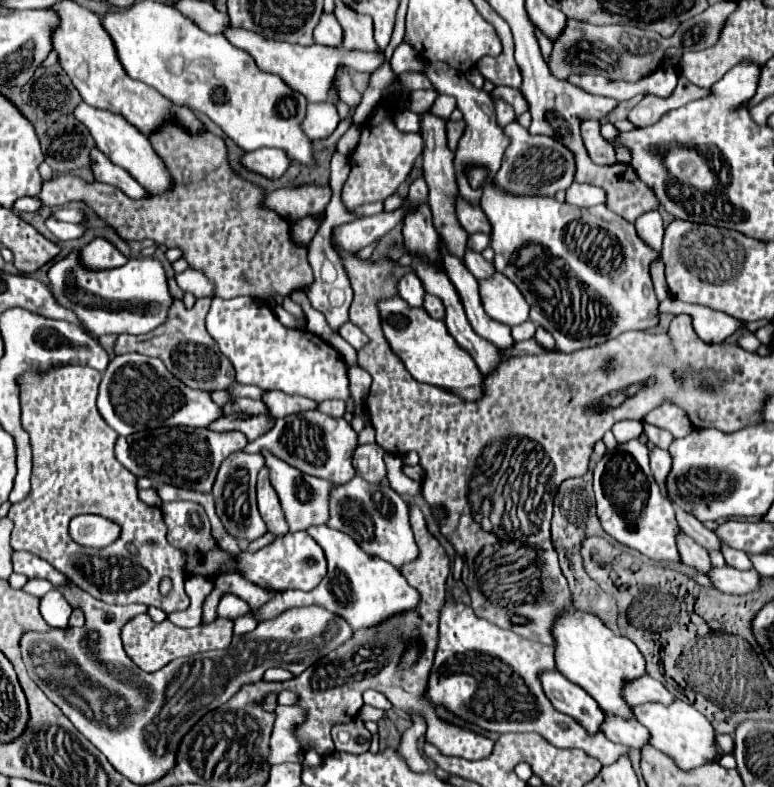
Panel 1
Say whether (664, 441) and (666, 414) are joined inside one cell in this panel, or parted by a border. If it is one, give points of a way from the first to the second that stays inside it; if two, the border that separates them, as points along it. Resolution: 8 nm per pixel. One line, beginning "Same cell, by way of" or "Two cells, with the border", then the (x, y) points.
Two cells, with the border (644, 419), (651, 425), (667, 430), (670, 434), (673, 434), (676, 440)

